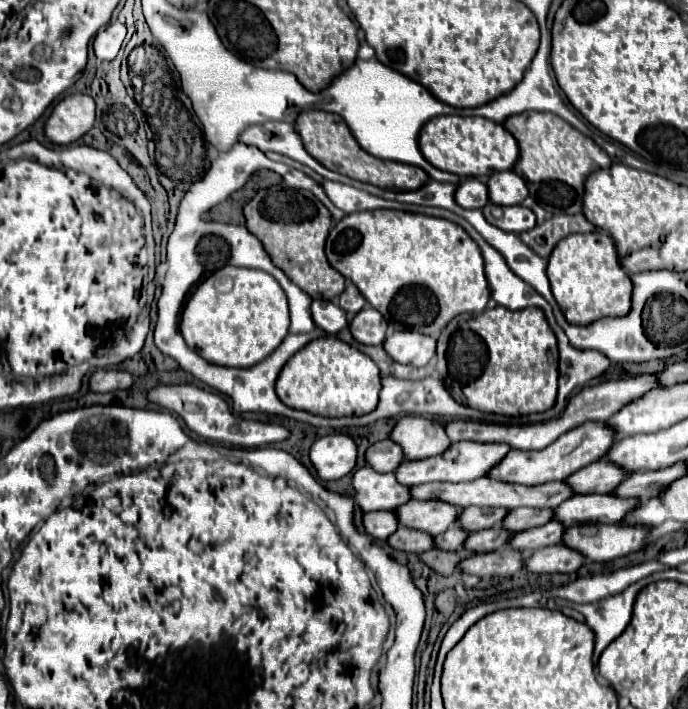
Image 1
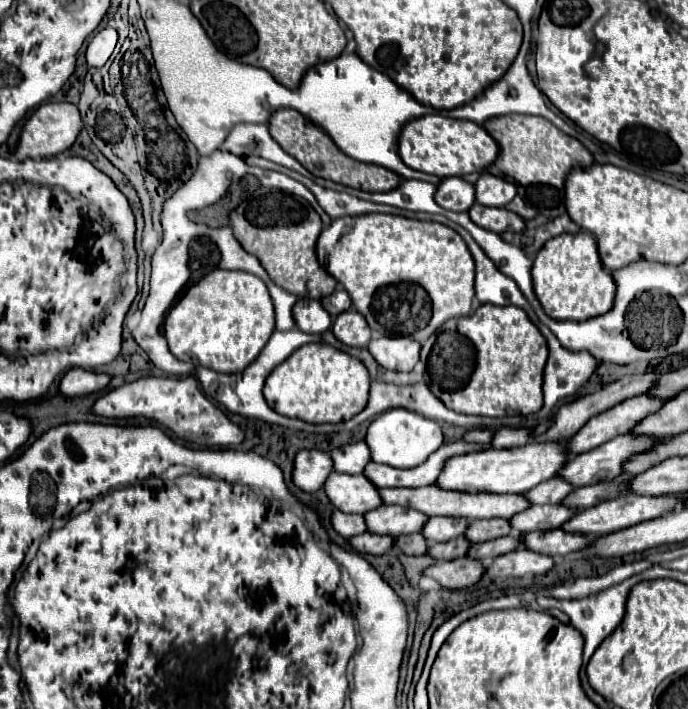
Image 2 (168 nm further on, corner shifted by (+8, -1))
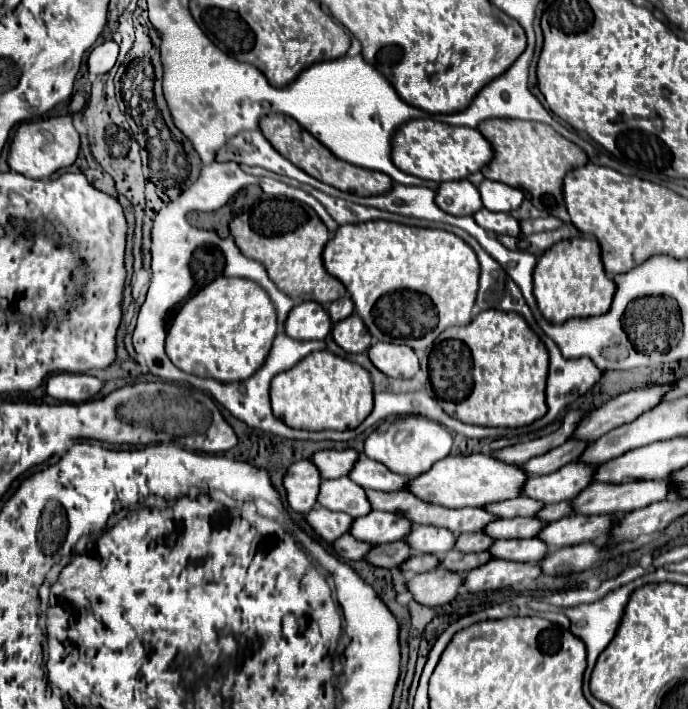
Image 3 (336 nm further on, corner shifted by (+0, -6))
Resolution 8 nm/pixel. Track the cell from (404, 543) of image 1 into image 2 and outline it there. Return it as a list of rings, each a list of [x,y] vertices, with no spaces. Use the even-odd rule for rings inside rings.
[[[360,533],[350,539],[350,547],[358,553],[370,553],[370,555],[384,555],[386,551],[392,549],[394,539],[384,537],[384,535],[374,535],[374,533]]]

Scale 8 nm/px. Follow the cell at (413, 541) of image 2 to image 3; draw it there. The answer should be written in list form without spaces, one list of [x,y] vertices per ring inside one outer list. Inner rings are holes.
[[[398,540],[398,542],[390,542],[390,544],[380,544],[372,550],[372,554],[368,554],[368,562],[380,568],[394,568],[400,566],[402,562],[406,562],[412,556],[412,548],[408,546],[408,542]]]

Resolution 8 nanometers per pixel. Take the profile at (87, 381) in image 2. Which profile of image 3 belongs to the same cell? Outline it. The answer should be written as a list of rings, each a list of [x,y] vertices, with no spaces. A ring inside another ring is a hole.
[[[54,374],[46,382],[46,392],[64,402],[86,402],[92,400],[104,382],[90,374]]]

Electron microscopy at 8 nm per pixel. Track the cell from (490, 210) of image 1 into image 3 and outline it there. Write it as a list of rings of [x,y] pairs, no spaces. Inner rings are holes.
[[[482,208],[474,214],[474,220],[478,222],[478,226],[482,226],[484,230],[494,232],[494,234],[508,234],[508,236],[520,234],[518,220],[510,214],[504,214],[504,212],[490,212],[490,210]]]

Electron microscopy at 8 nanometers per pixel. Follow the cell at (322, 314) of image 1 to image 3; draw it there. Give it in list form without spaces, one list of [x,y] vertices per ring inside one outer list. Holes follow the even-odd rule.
[[[302,302],[292,308],[292,314],[288,314],[284,330],[292,338],[324,340],[332,330],[332,320],[322,304]]]

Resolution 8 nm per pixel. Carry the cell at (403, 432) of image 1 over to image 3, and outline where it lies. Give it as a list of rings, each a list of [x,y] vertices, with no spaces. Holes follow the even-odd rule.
[[[416,416],[386,422],[384,426],[380,426],[380,430],[374,430],[364,442],[364,454],[368,458],[382,462],[388,470],[396,474],[404,474],[410,478],[428,472],[434,462],[450,454],[450,448],[452,448],[452,434],[444,426],[428,418],[416,418]]]

